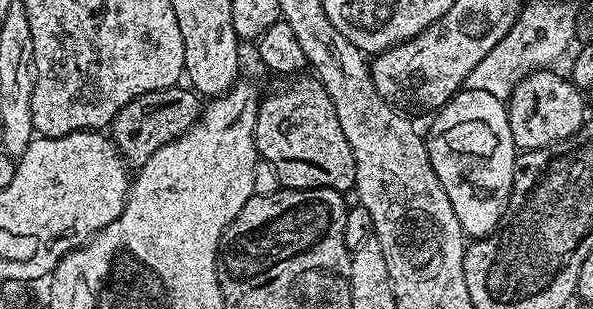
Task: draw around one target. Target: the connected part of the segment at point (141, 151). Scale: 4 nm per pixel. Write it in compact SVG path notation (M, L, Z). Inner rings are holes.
M182 84L170 85L164 89L149 91L145 95L137 95L137 99L125 103L125 107L121 107L121 111L117 111L117 115L111 121L109 136L128 166L138 167L147 162L153 151L185 135L189 127L199 122L200 112L200 94Z

